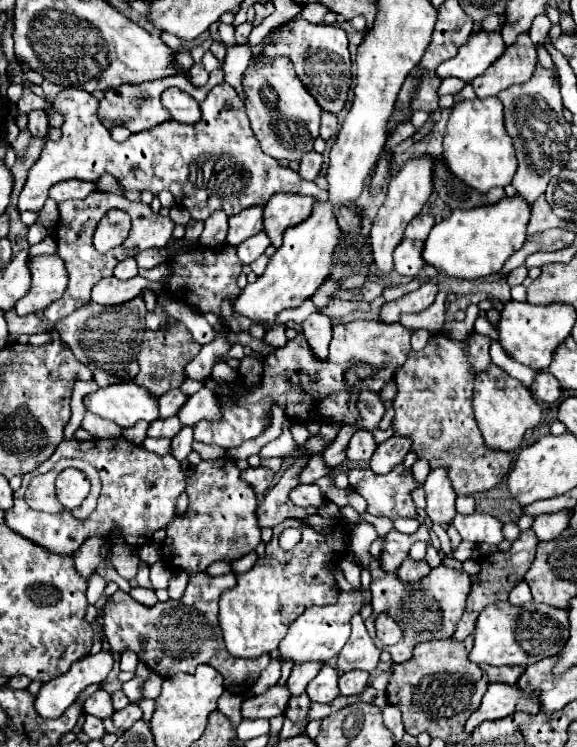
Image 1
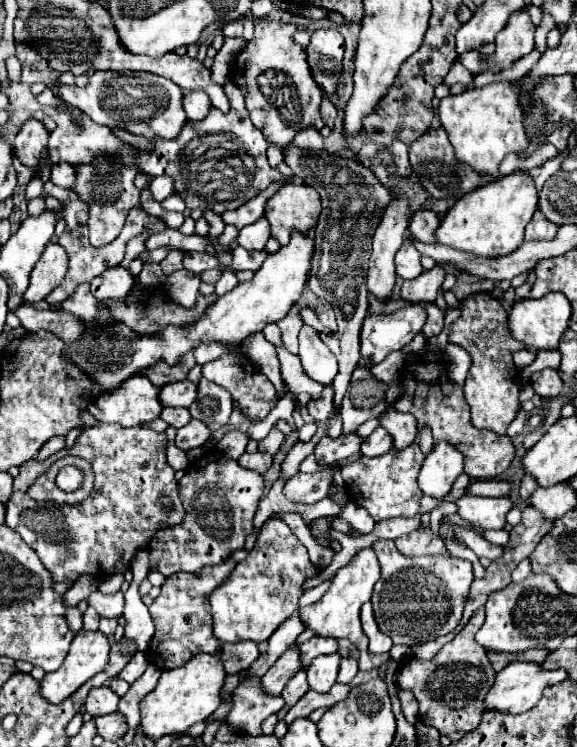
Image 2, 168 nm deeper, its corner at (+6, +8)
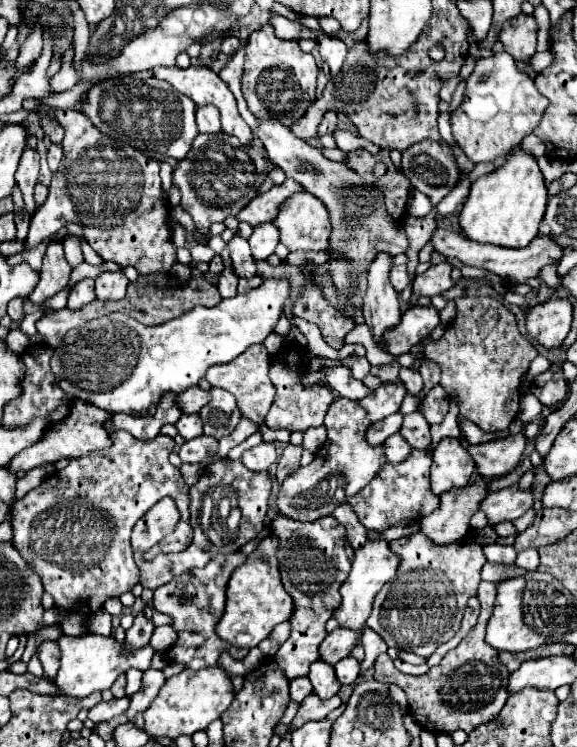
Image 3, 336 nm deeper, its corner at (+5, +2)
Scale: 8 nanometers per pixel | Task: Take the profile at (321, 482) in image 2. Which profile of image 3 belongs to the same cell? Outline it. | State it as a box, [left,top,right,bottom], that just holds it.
[277,400,387,522]

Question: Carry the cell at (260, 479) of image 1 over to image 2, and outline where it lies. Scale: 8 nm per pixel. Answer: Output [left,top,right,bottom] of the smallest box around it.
[238,452,272,474]

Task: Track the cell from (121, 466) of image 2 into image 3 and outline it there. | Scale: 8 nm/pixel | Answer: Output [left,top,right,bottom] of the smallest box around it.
[13,432,193,614]

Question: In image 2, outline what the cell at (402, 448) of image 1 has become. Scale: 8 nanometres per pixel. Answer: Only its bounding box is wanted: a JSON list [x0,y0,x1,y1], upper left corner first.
[378,408,418,450]

